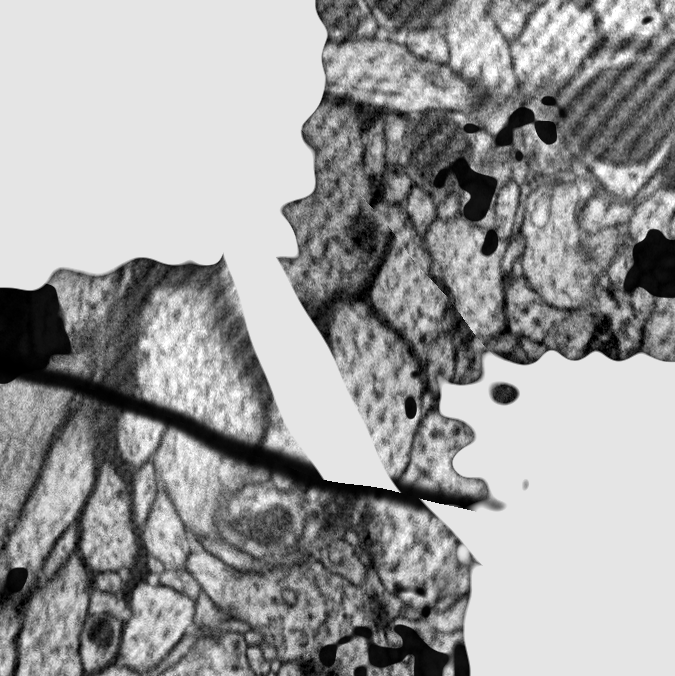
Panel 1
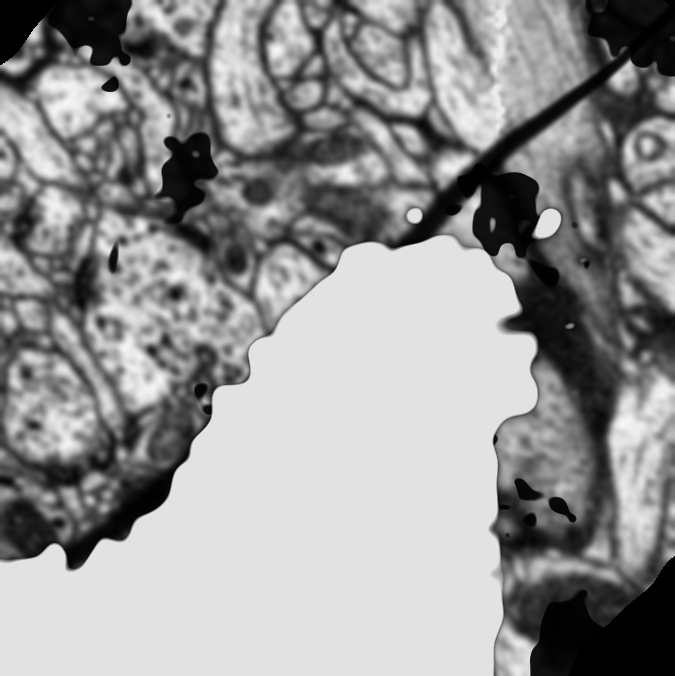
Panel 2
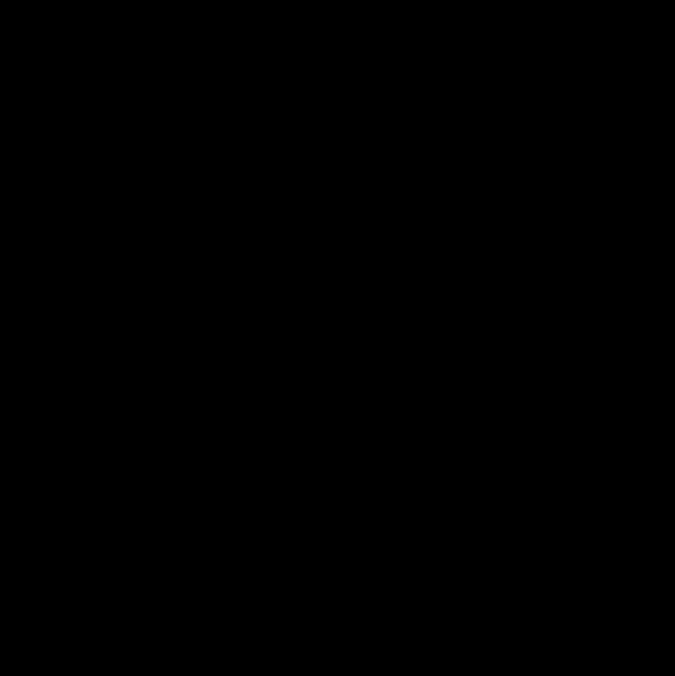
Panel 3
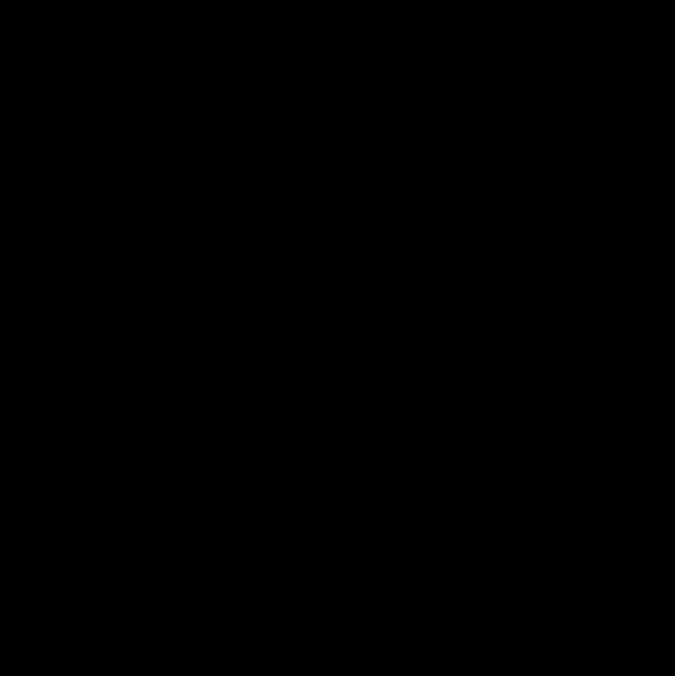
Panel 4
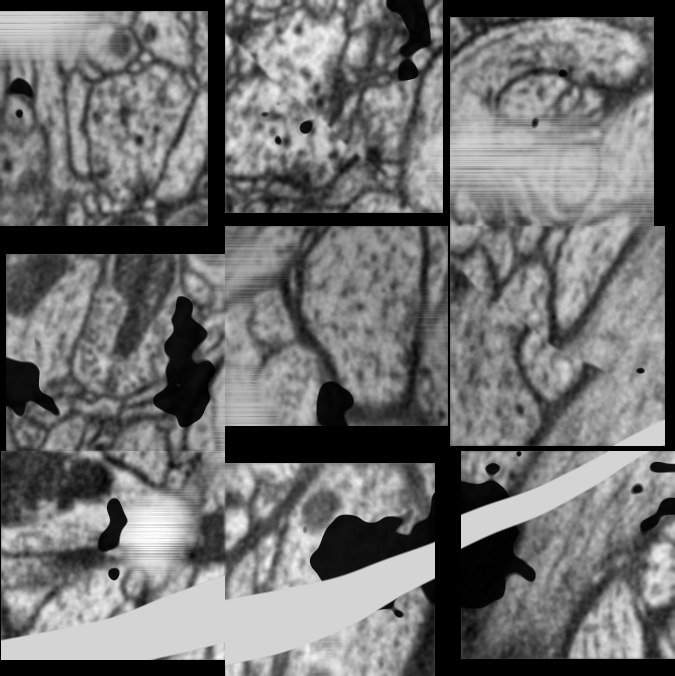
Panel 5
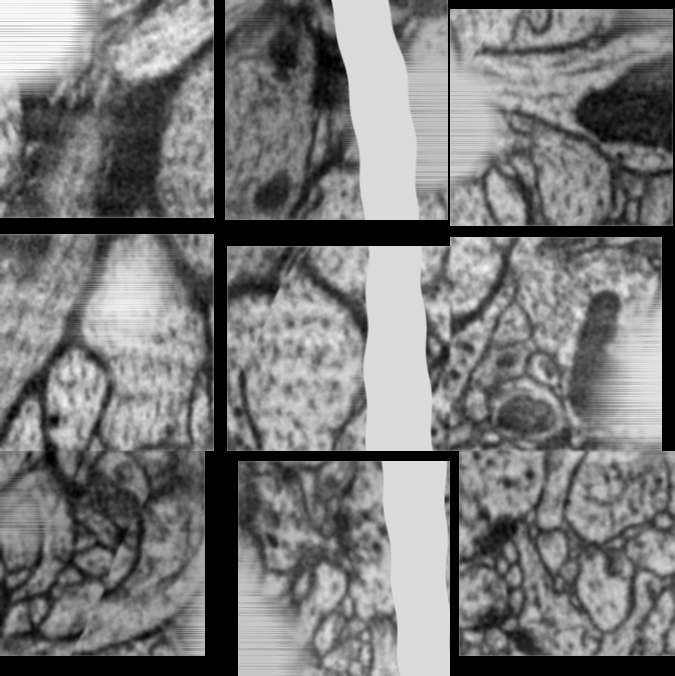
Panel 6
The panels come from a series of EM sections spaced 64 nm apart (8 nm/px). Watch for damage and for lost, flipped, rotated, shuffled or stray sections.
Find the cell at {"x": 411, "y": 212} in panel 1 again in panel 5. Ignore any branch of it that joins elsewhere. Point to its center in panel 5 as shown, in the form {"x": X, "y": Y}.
{"x": 234, "y": 480}

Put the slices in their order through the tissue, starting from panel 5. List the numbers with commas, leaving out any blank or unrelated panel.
5, 6, 2, 1

